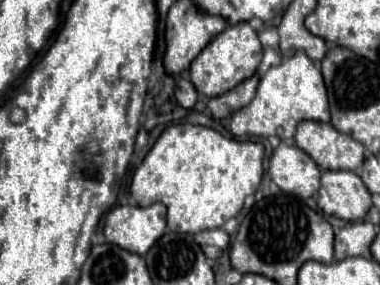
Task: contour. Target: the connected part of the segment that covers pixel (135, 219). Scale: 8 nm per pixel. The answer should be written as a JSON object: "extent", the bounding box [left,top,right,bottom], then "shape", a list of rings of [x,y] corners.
{"extent":[105,204,167,254],"shape":[[[163,204],[141,206],[115,206],[105,216],[105,238],[111,244],[117,244],[129,252],[145,254],[159,236],[165,232],[167,208]]]}

